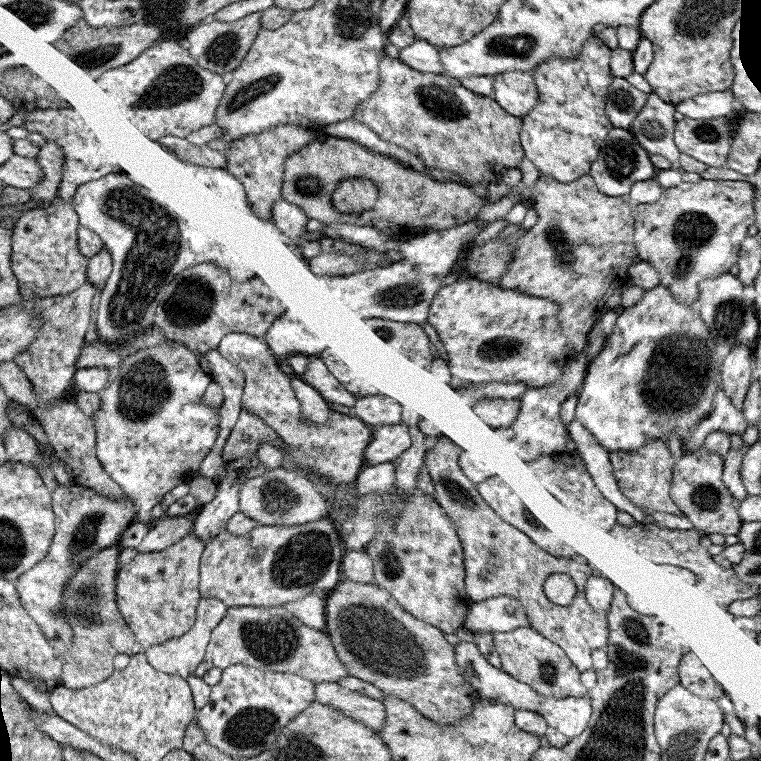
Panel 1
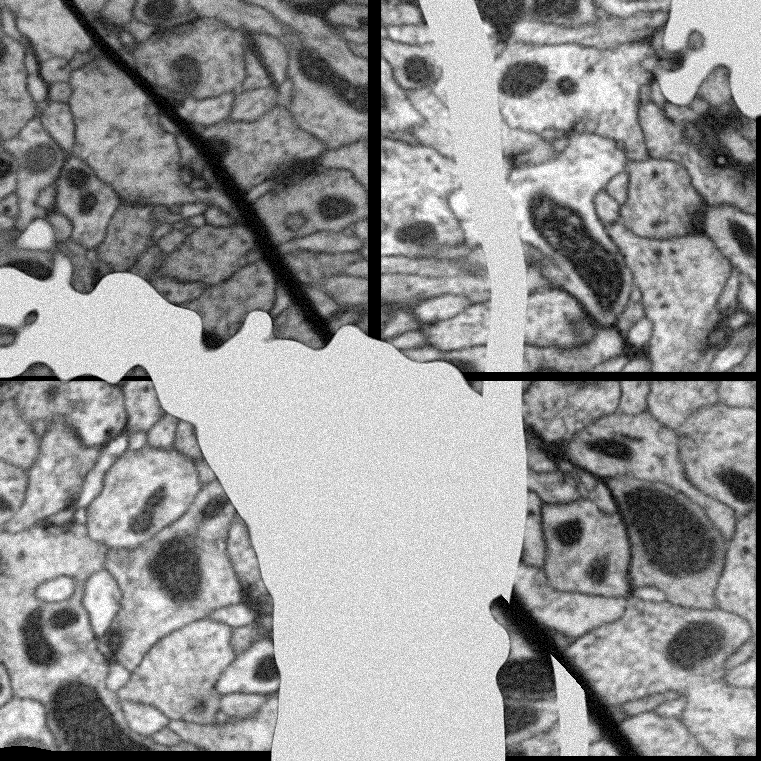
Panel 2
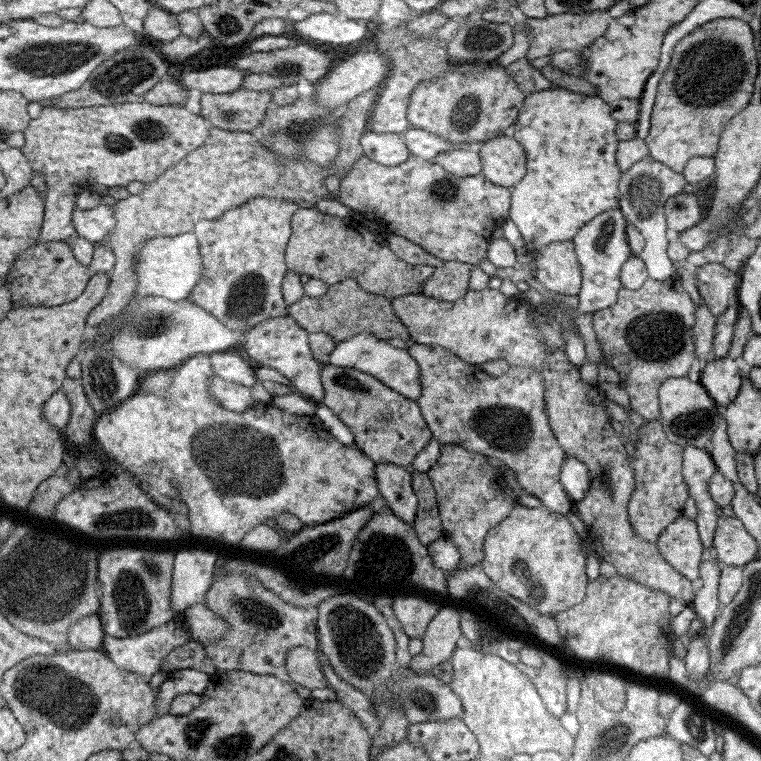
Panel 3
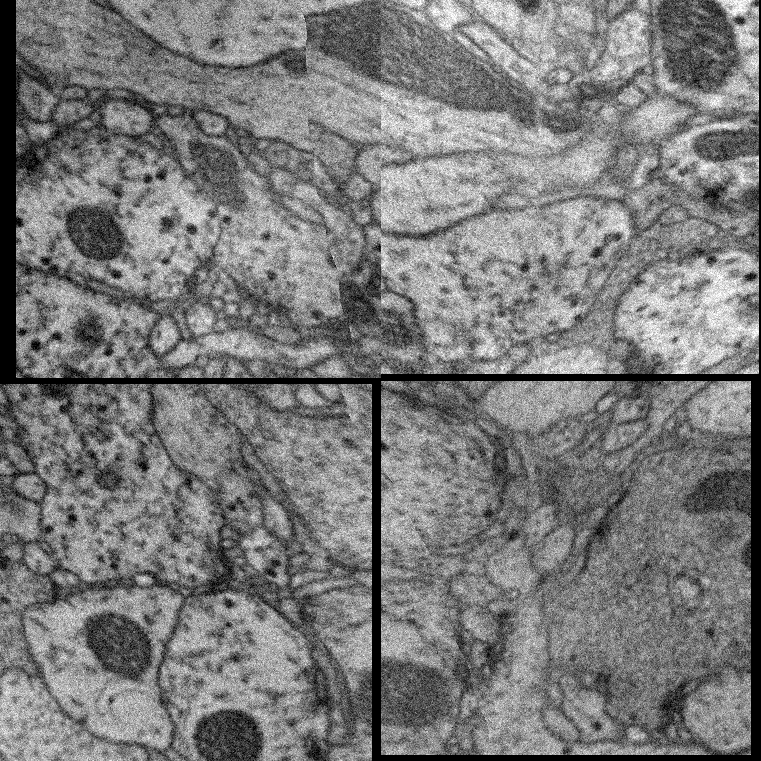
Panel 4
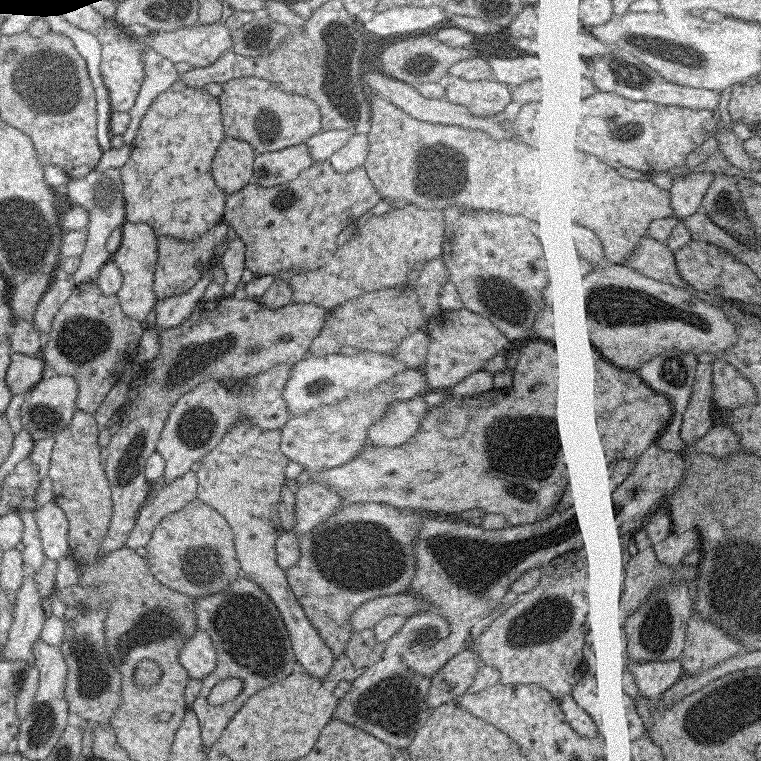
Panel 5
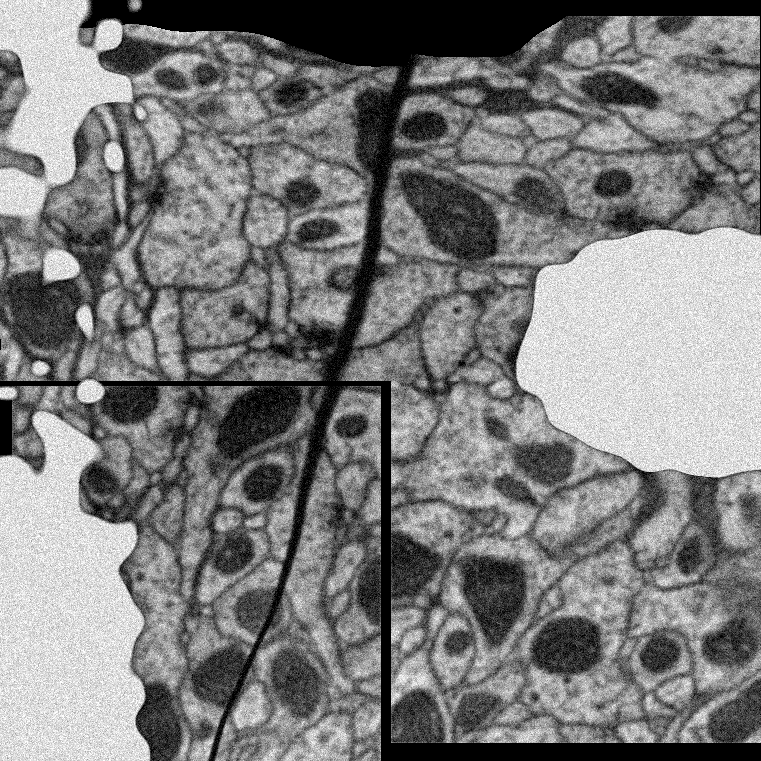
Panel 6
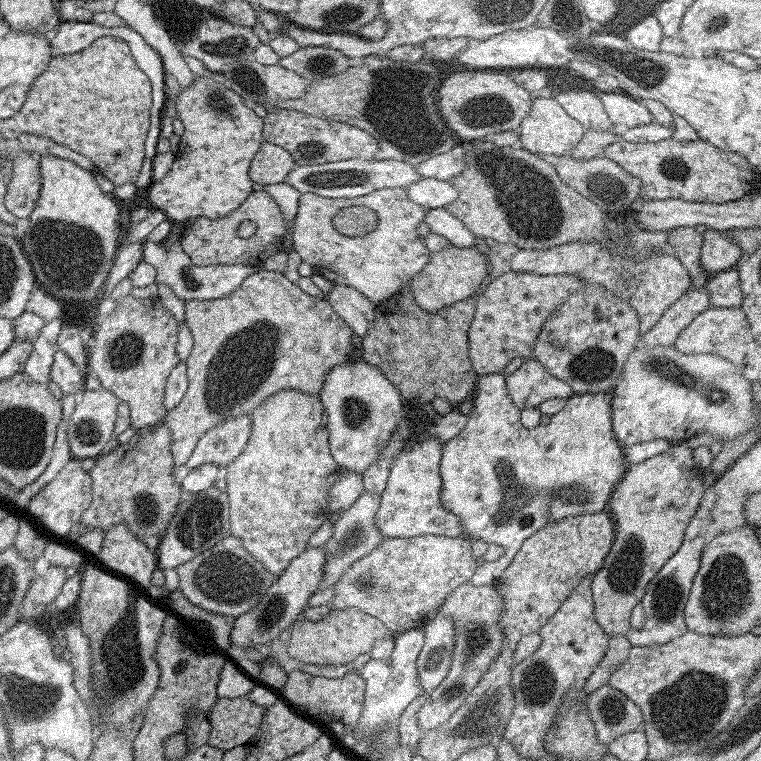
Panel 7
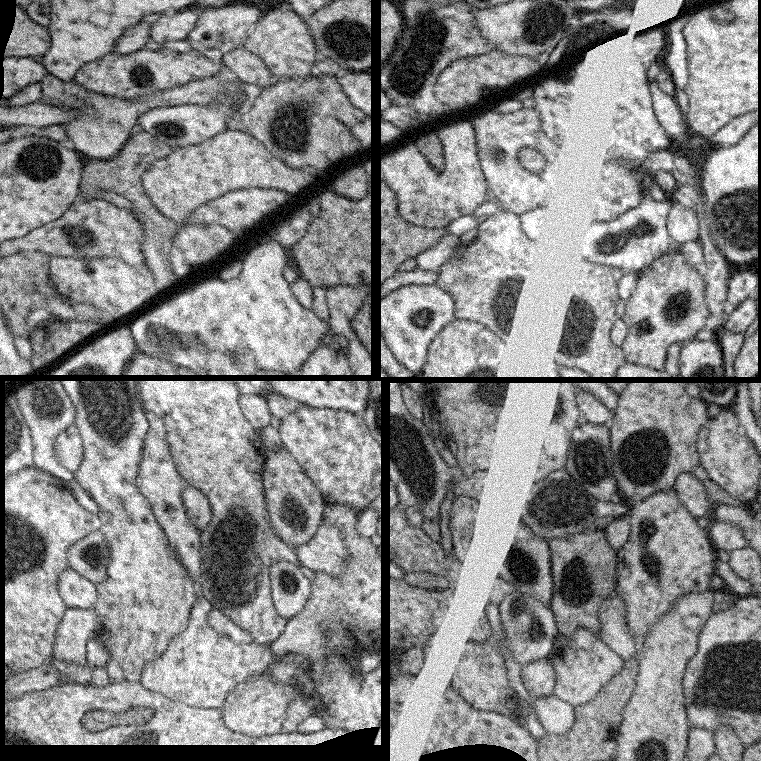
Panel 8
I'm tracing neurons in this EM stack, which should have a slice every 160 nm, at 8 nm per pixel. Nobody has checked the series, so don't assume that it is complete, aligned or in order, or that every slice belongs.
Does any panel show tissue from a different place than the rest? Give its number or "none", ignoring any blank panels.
4

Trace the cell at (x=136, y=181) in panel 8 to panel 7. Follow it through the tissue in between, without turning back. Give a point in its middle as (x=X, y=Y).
(x=684, y=243)

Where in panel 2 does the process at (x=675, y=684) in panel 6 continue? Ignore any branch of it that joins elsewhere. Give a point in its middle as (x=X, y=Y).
(x=575, y=614)

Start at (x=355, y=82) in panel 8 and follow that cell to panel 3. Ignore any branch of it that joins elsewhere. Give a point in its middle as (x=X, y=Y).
(x=420, y=144)

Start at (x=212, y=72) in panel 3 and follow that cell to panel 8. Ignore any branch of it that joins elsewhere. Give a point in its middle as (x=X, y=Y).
(x=166, y=29)

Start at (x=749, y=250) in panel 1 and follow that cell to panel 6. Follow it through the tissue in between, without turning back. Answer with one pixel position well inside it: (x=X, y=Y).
(x=85, y=365)

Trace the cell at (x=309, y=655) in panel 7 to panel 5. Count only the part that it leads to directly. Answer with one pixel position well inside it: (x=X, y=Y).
(x=368, y=614)

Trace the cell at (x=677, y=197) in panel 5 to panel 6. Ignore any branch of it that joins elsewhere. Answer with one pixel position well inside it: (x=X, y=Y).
(x=714, y=215)

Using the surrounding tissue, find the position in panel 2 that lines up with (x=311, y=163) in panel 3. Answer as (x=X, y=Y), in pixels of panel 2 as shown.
(x=338, y=116)

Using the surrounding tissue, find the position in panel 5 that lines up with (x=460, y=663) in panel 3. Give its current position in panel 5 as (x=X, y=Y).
(x=297, y=694)

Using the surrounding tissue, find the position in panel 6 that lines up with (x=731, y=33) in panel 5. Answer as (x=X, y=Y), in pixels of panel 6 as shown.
(x=719, y=78)

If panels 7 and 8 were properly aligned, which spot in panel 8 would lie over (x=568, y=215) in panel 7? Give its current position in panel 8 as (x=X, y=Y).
(x=262, y=134)

